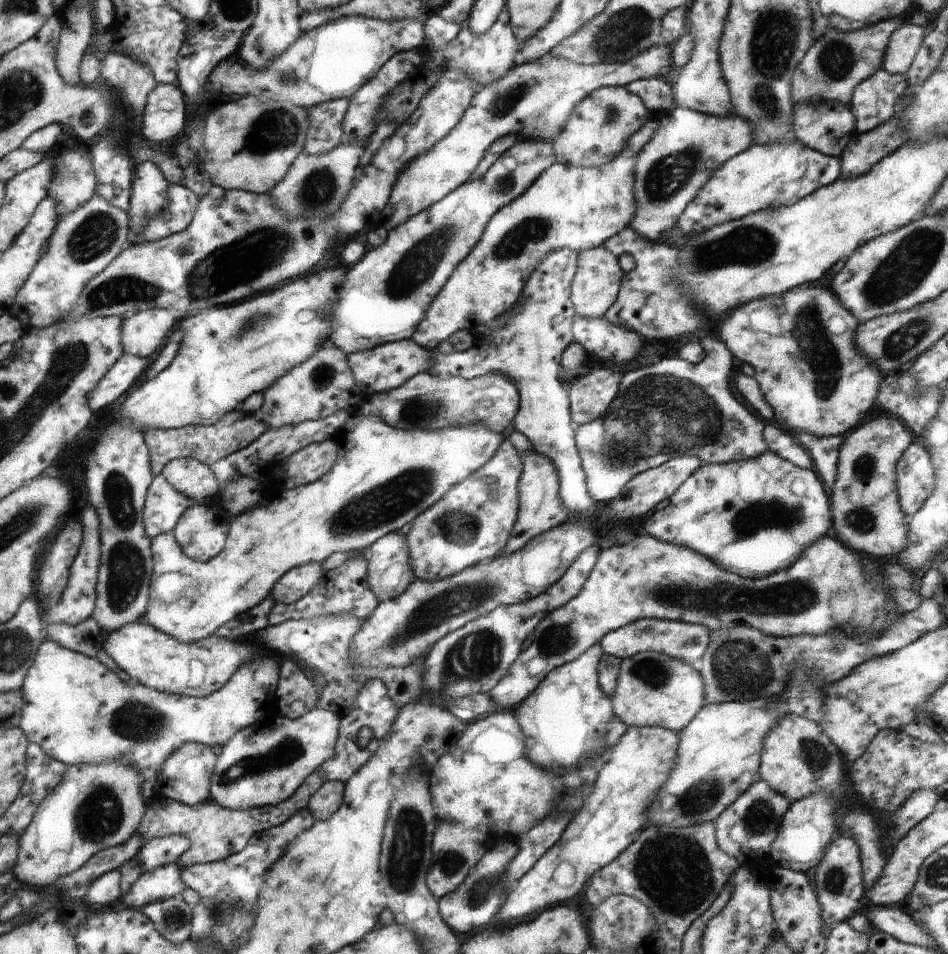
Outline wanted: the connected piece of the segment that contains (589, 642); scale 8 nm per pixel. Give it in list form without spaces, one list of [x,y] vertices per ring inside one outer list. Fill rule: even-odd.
[[[640,533],[628,540],[628,544],[619,544],[604,549],[598,556],[594,570],[582,590],[564,606],[554,609],[534,628],[530,646],[521,652],[520,658],[509,668],[508,674],[500,683],[488,691],[490,698],[505,710],[515,709],[544,682],[546,675],[564,663],[576,660],[594,644],[601,644],[609,632],[627,624],[645,618],[668,619],[697,624],[712,630],[728,630],[738,626],[750,626],[765,633],[766,636],[818,636],[824,632],[844,632],[866,642],[872,634],[882,632],[892,622],[900,620],[899,612],[892,610],[892,598],[882,590],[882,575],[869,575],[864,570],[864,561],[842,545],[834,535],[822,536],[816,543],[806,548],[805,554],[790,568],[775,572],[764,578],[750,579],[722,568],[702,552],[690,548],[662,542],[650,534]]]

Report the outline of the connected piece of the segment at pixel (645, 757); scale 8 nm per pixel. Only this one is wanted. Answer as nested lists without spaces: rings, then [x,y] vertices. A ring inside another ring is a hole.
[[[628,727],[620,742],[609,750],[590,796],[572,817],[560,840],[532,866],[506,896],[498,922],[514,922],[572,900],[601,868],[626,850],[649,824],[650,806],[670,780],[680,736],[664,727]]]

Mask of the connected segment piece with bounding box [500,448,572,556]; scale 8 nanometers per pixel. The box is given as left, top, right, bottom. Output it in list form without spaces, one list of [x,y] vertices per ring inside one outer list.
[[[530,448],[528,452],[522,452],[522,475],[518,484],[518,492],[520,493],[520,514],[517,515],[516,526],[510,535],[509,542],[502,548],[501,556],[514,554],[524,548],[524,544],[528,544],[534,536],[556,528],[556,526],[566,522],[572,518],[570,512],[562,506],[561,502],[561,481],[558,480],[558,470],[546,456],[538,454],[534,448]]]

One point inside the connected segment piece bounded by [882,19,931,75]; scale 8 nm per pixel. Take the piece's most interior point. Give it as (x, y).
(903, 47)

